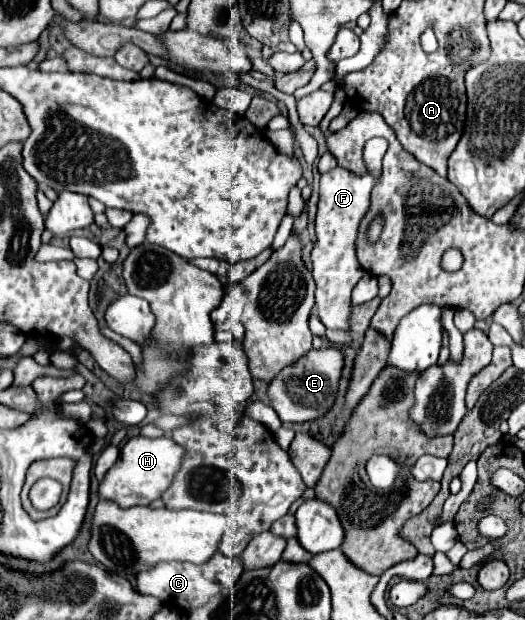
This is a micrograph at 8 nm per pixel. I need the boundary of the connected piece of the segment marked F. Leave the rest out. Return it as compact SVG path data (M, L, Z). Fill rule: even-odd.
M333 168L331 172L321 174L321 190L319 190L319 210L317 210L317 242L313 246L313 278L317 284L315 300L317 300L317 316L327 328L345 330L349 328L349 312L351 312L351 290L363 276L363 268L355 256L355 236L357 226L363 214L369 208L369 180L365 176L353 176L345 168Z

